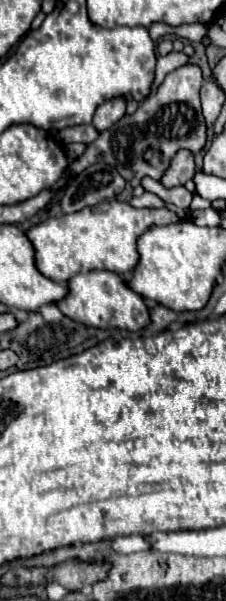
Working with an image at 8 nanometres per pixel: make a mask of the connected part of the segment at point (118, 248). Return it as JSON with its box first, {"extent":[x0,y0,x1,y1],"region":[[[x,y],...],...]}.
{"extent":[28,201,182,285],"region":[[[106,201],[106,203],[100,203],[96,207],[82,209],[80,213],[70,213],[70,215],[62,215],[62,217],[48,217],[46,221],[38,223],[36,227],[32,227],[28,231],[28,239],[32,241],[32,245],[36,249],[36,265],[38,265],[40,273],[44,273],[48,279],[52,279],[56,283],[66,285],[76,273],[86,273],[86,271],[94,271],[94,269],[106,269],[106,271],[114,271],[118,275],[130,275],[130,271],[134,271],[136,263],[140,261],[140,255],[136,249],[138,237],[144,231],[148,231],[150,227],[170,225],[170,223],[178,223],[178,221],[182,221],[182,219],[166,207],[136,209],[136,207],[122,203],[122,201]]]}

